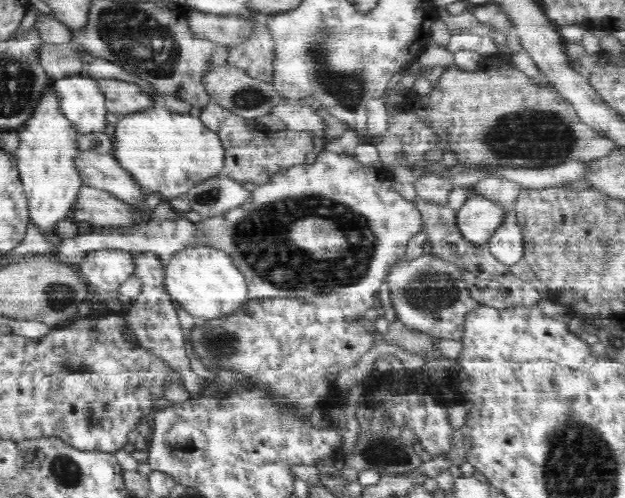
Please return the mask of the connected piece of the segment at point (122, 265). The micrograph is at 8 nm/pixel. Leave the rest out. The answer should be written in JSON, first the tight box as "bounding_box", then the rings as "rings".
{"bounding_box":[76,250,134,296],"rings":[[[98,250],[91,251],[86,255],[80,263],[76,265],[79,271],[84,276],[84,279],[92,285],[97,287],[102,296],[116,295],[118,287],[124,283],[132,273],[134,273],[134,256],[128,250]]]}

